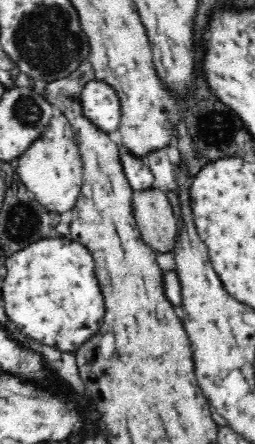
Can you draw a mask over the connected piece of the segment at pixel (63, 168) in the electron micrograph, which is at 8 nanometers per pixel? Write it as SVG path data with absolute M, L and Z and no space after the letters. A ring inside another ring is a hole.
M56 113L43 136L16 162L21 182L43 208L60 215L77 204L83 184L83 163L73 127L65 115Z

